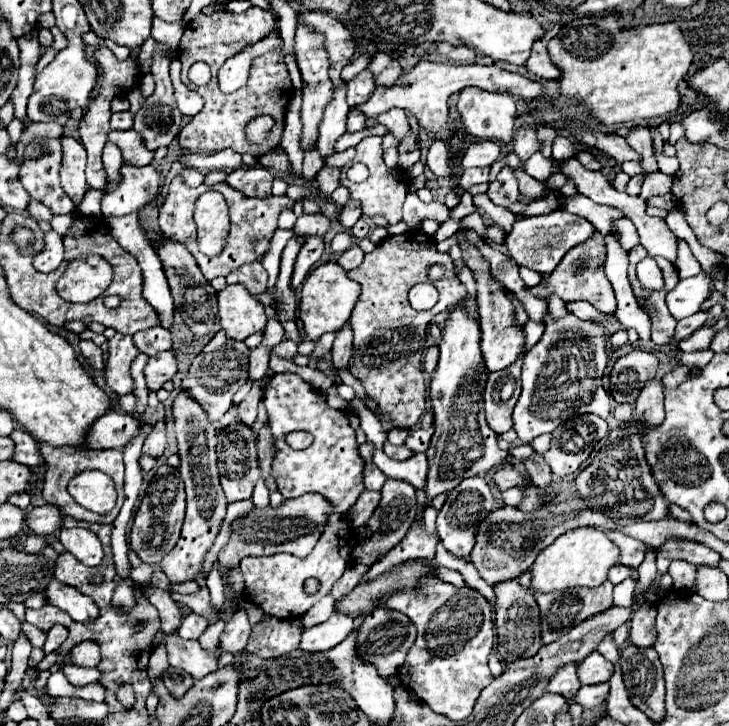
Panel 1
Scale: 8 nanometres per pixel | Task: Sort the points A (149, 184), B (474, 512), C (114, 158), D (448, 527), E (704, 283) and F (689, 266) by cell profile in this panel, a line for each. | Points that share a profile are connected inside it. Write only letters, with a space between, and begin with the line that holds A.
A
B D
C
E
F

